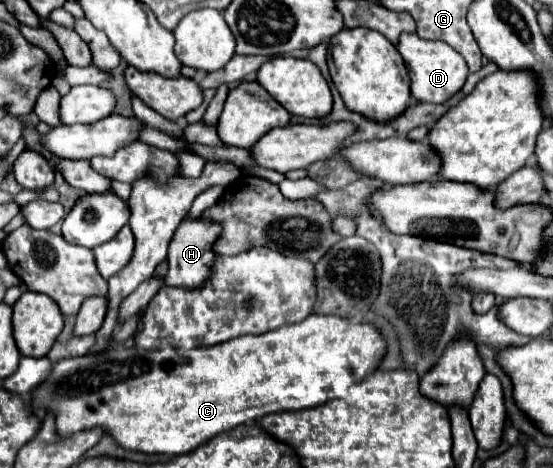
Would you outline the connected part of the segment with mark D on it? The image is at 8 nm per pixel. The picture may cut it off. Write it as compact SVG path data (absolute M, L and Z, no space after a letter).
M402 34L398 52L402 54L406 66L408 66L408 76L410 76L410 86L412 86L412 98L418 102L430 102L430 104L442 104L450 100L456 92L462 90L466 76L468 76L468 66L460 54L440 42L440 40L422 40L418 34Z

